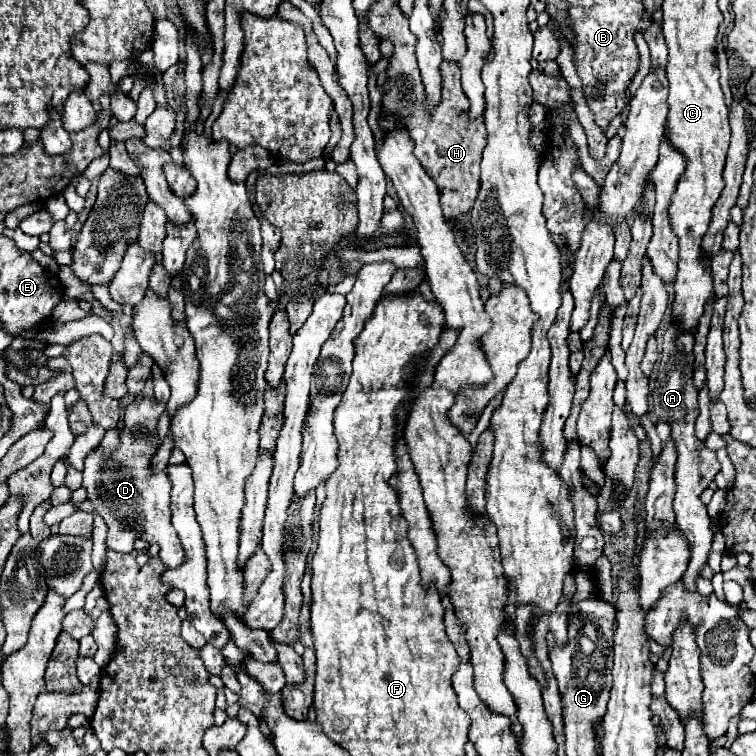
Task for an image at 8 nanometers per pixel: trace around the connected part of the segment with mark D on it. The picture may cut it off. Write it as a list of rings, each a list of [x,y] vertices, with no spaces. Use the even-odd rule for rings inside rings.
[[[138,399],[134,403],[130,403],[124,411],[124,429],[120,433],[120,449],[114,451],[114,455],[110,459],[106,459],[102,455],[100,449],[92,451],[92,455],[88,455],[86,463],[84,463],[84,487],[88,491],[88,499],[94,503],[94,507],[98,509],[98,513],[104,517],[106,525],[108,525],[108,547],[112,551],[122,551],[122,549],[130,549],[132,551],[132,543],[134,543],[134,531],[140,531],[138,537],[144,539],[150,545],[160,545],[160,559],[164,563],[166,569],[178,569],[184,563],[184,549],[182,543],[176,535],[176,531],[172,531],[172,523],[170,523],[170,479],[166,473],[152,473],[148,471],[148,459],[152,459],[152,455],[156,453],[160,441],[156,435],[156,421],[160,417],[160,413],[166,409],[164,403],[156,401],[156,399]]]

